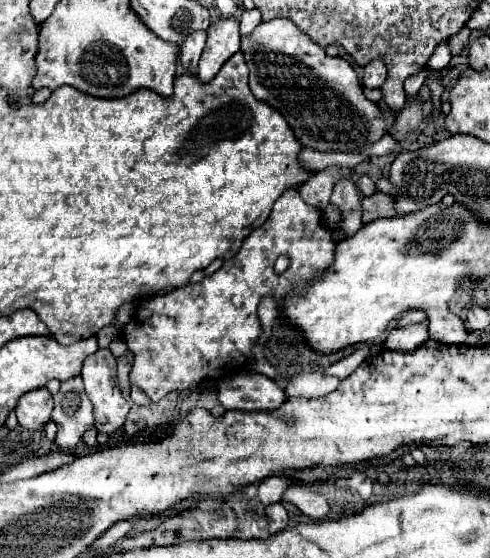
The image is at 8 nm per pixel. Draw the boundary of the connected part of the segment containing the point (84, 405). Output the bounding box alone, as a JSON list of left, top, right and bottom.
[51,376,95,452]

